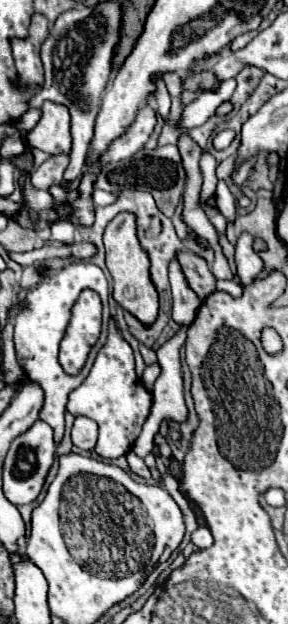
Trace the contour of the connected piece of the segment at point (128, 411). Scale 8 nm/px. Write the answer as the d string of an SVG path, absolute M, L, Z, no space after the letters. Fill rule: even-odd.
M110 318L107 344L99 350L95 364L89 376L85 378L85 382L69 394L67 412L71 412L73 416L81 414L97 422L99 440L97 440L95 452L101 458L113 460L113 458L127 454L129 448L135 444L141 432L141 426L149 416L151 404L153 404L151 392L147 392L147 388L135 376L135 362L133 362L131 346L119 334L114 319ZM112 331L115 332L113 336L119 336L119 338L111 338Z

